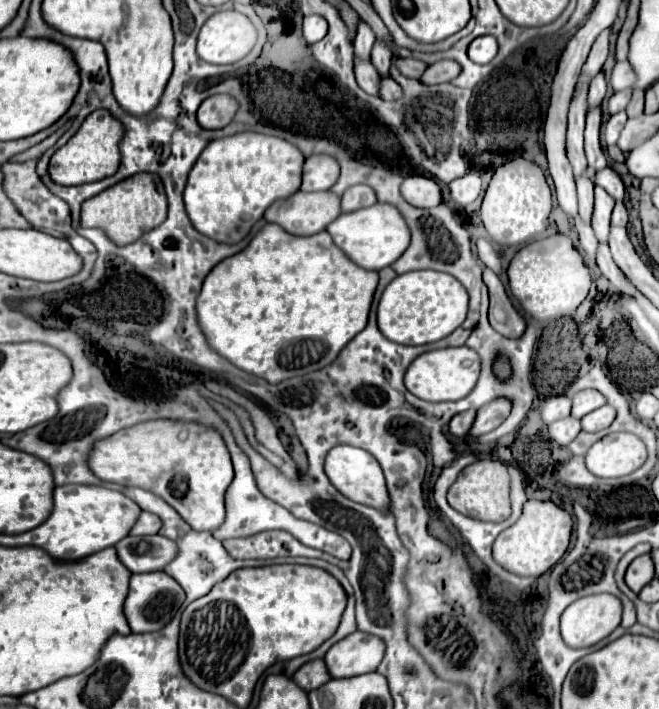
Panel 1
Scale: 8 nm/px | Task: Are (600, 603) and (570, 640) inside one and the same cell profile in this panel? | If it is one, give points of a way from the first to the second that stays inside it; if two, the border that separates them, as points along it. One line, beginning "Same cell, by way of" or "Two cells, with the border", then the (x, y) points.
Same cell, by way of (570, 639)

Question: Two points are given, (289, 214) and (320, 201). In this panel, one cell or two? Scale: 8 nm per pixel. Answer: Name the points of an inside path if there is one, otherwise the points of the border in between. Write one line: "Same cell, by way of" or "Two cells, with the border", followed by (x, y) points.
Same cell, by way of (304, 204)

